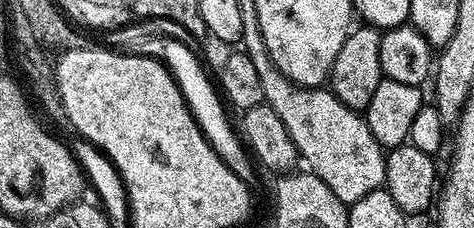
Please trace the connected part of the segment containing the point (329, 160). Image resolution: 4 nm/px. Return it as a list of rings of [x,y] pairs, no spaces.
[[[250,30],[250,32],[245,33],[244,50],[252,58],[252,66],[256,66],[256,74],[260,74],[260,86],[264,86],[264,94],[266,95],[265,103],[273,110],[277,120],[284,122],[284,126],[290,135],[290,142],[294,145],[297,155],[301,159],[303,156],[307,169],[316,166],[314,175],[320,178],[320,182],[324,182],[324,186],[328,186],[328,190],[332,190],[332,194],[336,194],[336,198],[340,198],[340,202],[344,202],[347,206],[355,204],[357,200],[364,198],[364,194],[385,185],[386,157],[384,149],[381,144],[376,142],[370,127],[367,126],[365,119],[359,113],[354,112],[348,106],[344,106],[344,102],[340,102],[334,97],[333,92],[325,87],[304,88],[301,84],[290,81],[274,65],[272,58],[266,53],[264,42],[257,31]]]

